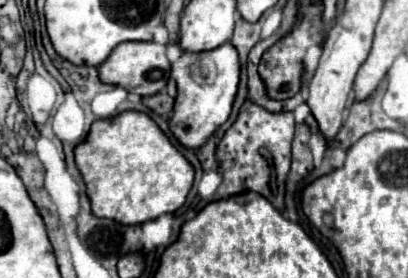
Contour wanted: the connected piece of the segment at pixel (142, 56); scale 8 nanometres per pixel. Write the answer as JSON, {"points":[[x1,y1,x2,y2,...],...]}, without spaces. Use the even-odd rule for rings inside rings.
{"points":[[122,42,116,46,116,50,110,54,110,58,100,64,100,80,124,86,128,92,140,94,140,96,152,96,166,88,168,74,170,74,170,62,166,56,166,46,158,42]]}

